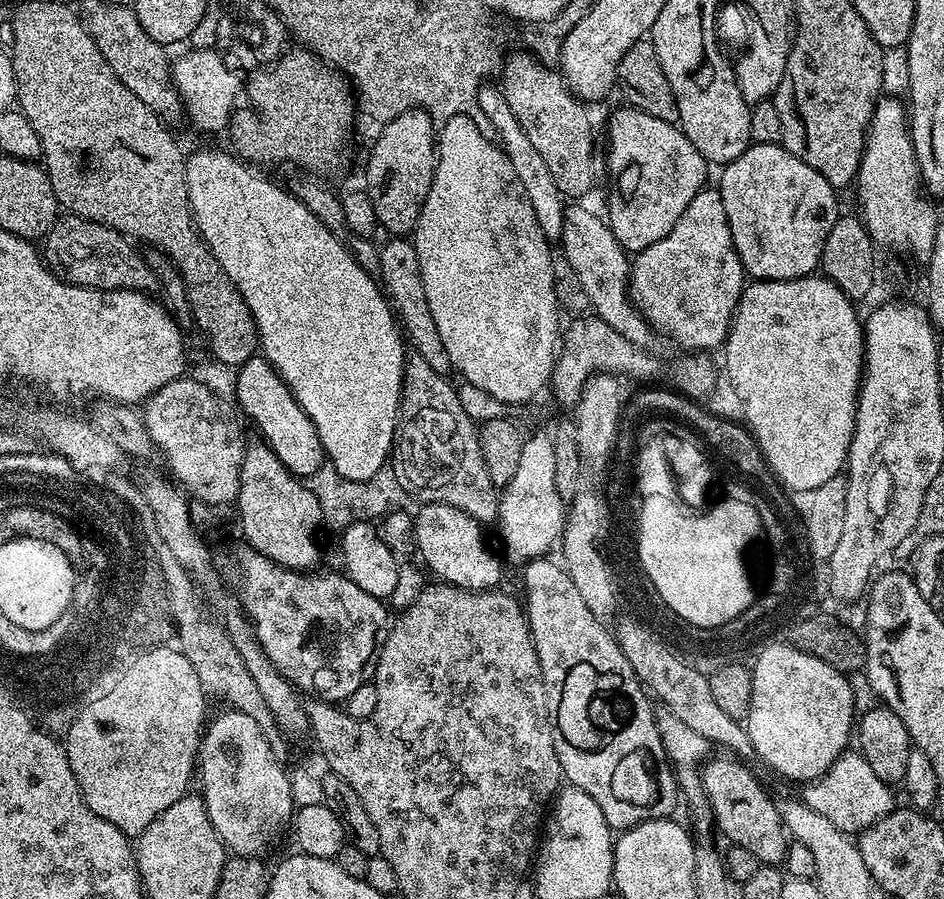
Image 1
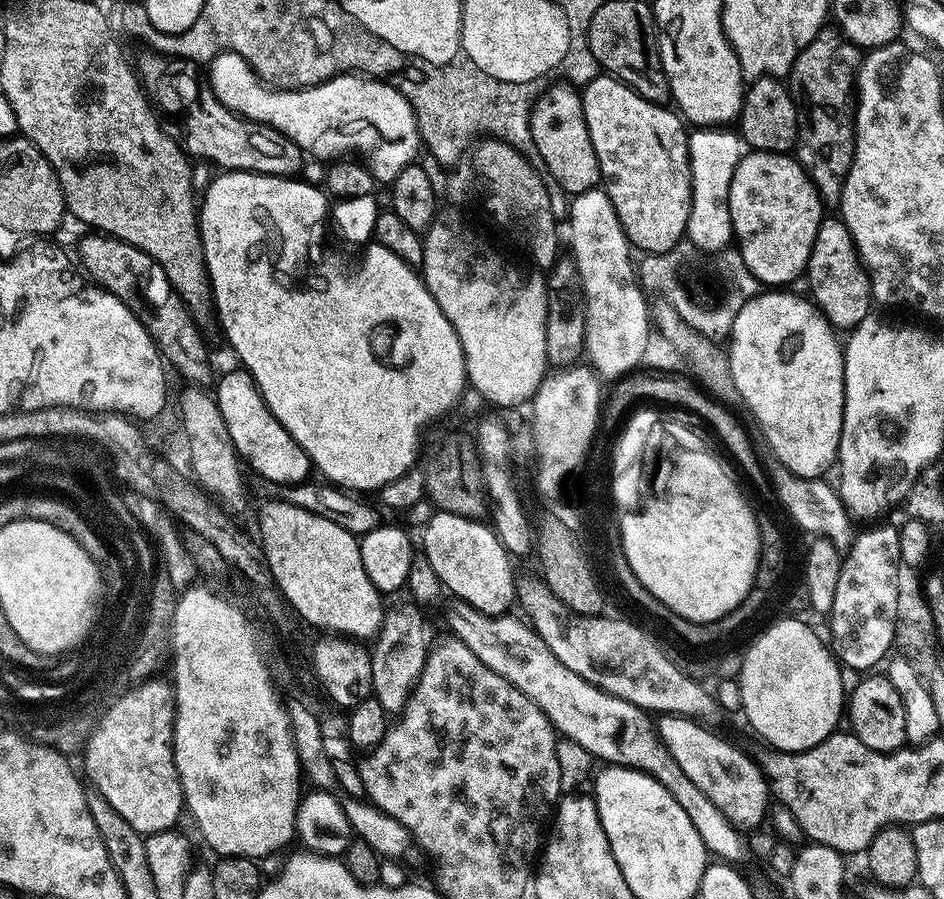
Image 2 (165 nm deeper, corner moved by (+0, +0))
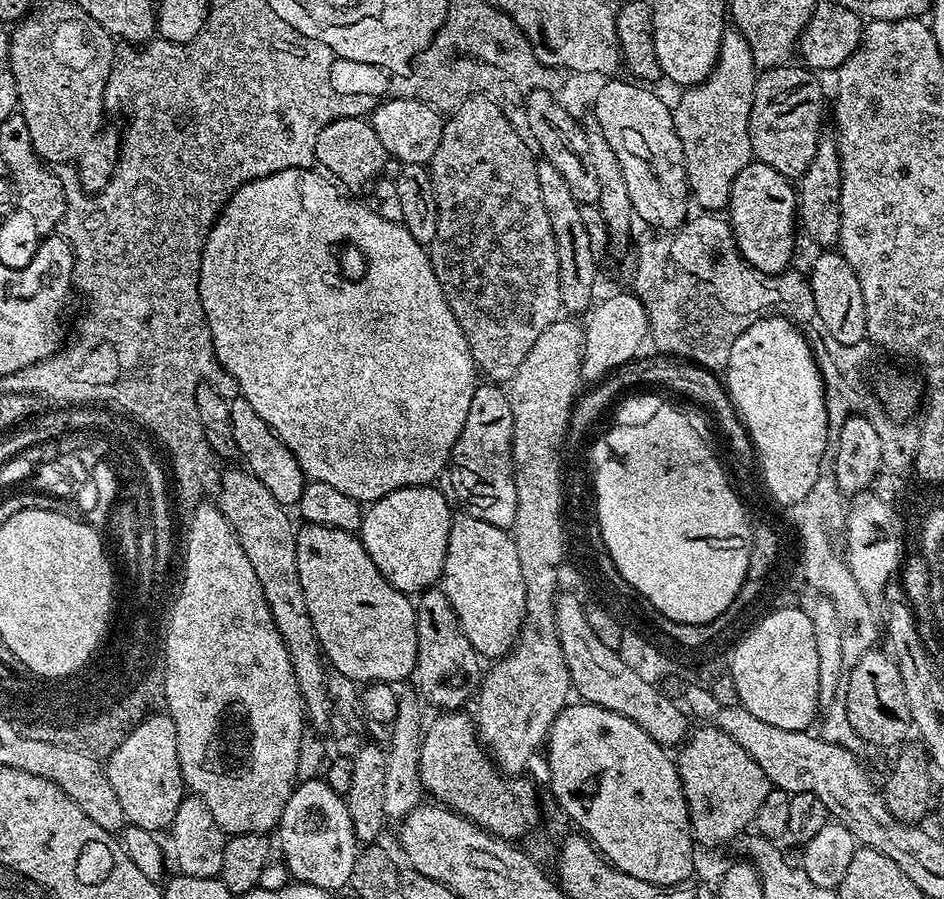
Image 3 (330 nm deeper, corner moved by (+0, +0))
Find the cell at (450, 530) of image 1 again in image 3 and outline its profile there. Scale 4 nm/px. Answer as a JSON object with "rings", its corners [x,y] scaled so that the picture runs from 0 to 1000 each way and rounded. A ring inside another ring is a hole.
{"rings":[[[495,572],[480,573],[477,603],[472,603],[468,653],[472,665],[477,665],[477,674],[481,674],[481,683],[485,683],[485,692],[494,710],[498,710],[498,719],[502,719],[510,732],[534,731],[541,724],[554,696],[557,651],[553,645],[552,626],[549,625],[546,603],[535,588],[519,585],[519,581],[511,581],[511,576],[502,576]]]}

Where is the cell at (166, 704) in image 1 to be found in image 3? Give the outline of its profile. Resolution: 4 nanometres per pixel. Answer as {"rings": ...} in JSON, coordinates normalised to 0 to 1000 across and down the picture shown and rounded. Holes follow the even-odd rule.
{"rings":[[[181,796],[154,798],[113,841],[112,858],[136,917],[150,919],[150,923],[162,928],[169,928],[173,921],[174,924],[181,922],[184,905],[189,905],[189,897],[197,888],[197,873],[189,848],[189,816]]]}

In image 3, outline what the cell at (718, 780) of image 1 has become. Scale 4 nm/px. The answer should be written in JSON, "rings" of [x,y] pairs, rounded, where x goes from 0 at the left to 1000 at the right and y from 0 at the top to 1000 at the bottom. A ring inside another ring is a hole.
{"rings":[[[594,657],[589,665],[589,687],[591,713],[599,727],[609,773],[614,773],[611,775],[620,783],[632,783],[642,790],[650,790],[650,794],[659,794],[659,799],[667,799],[667,803],[680,808],[693,825],[704,830],[724,829],[731,818],[727,792],[725,798],[724,790],[706,771],[698,770],[701,768],[696,762],[684,759],[650,722],[632,710],[629,701],[625,701],[615,665],[613,667],[606,659]]]}

